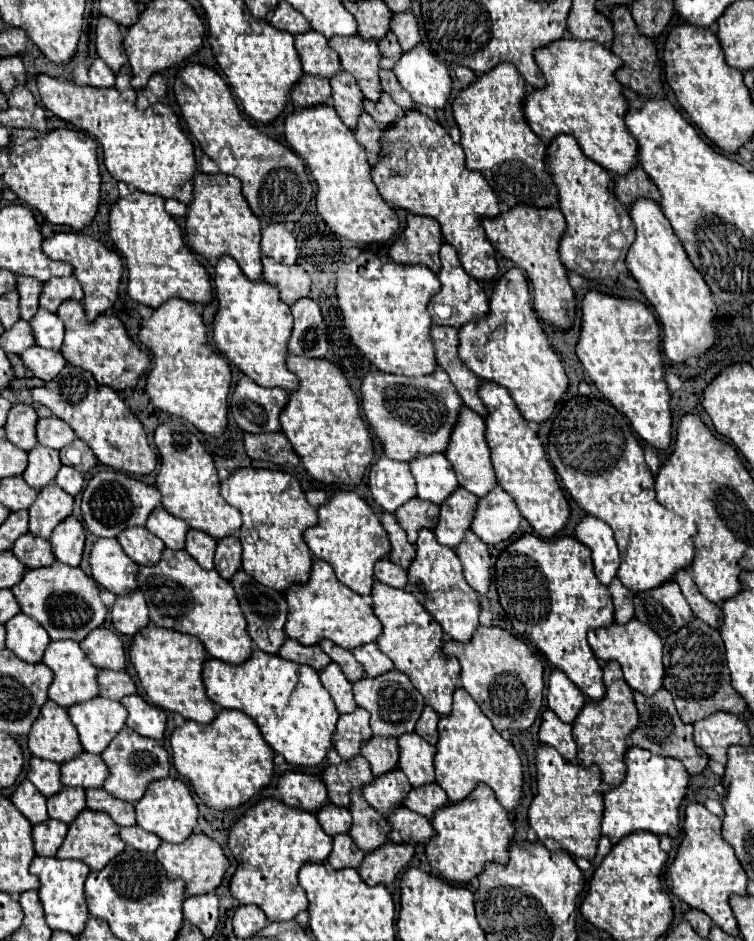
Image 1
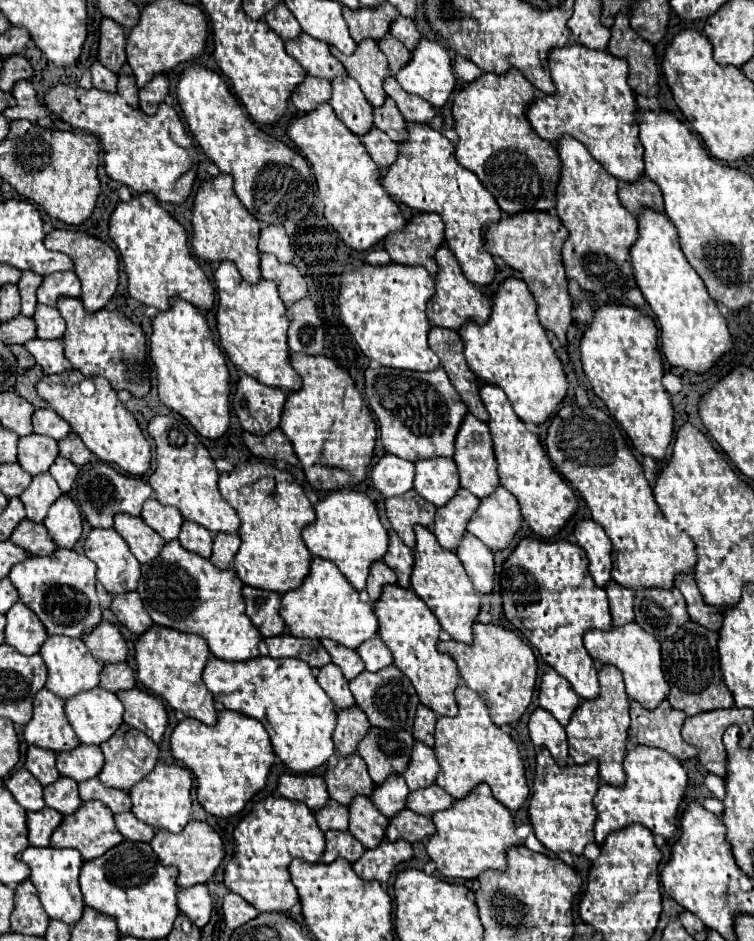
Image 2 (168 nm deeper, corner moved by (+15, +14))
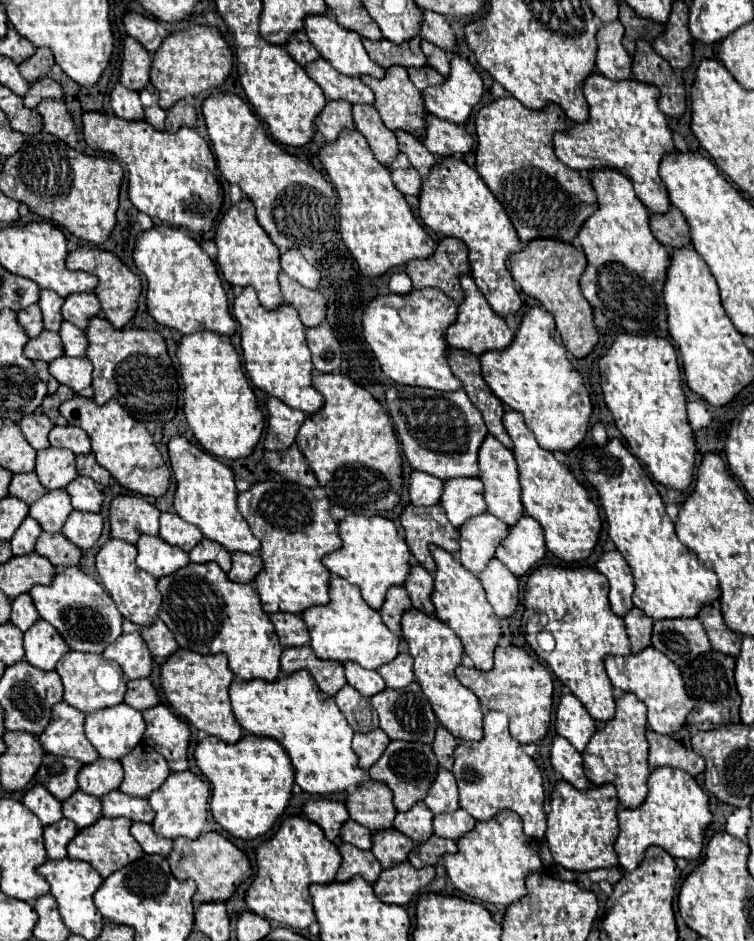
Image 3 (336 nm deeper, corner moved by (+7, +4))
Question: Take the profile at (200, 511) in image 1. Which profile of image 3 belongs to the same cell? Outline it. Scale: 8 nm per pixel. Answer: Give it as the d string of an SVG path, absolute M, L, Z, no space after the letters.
M172 436L168 442L170 466L174 470L176 492L174 492L174 510L186 522L198 526L202 534L218 544L222 544L228 552L258 552L260 542L250 532L246 520L236 508L236 486L234 474L228 466L216 460L212 454L200 450L196 444L186 440L184 436Z

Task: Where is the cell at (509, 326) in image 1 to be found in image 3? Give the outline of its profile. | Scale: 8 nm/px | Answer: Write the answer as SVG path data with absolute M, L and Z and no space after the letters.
M532 306L522 316L514 340L504 350L480 354L482 376L490 390L512 410L524 414L526 426L534 432L544 450L572 450L586 436L592 404L580 374L568 360L560 342L552 314L542 306Z

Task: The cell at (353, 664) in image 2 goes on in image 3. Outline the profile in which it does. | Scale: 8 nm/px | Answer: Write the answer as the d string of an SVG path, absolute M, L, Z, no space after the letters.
M344 662L344 672L346 672L348 684L354 686L366 698L386 688L382 676L376 670L366 670L356 662Z

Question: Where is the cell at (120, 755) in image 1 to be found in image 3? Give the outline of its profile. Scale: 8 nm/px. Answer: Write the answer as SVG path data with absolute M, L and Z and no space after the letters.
M144 742L138 744L120 762L124 768L124 780L120 784L120 790L128 796L148 798L150 792L160 788L160 784L170 774L166 760Z

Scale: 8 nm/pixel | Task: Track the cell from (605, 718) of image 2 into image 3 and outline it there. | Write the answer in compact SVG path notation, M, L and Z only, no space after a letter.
M624 692L616 698L616 716L608 720L596 734L590 738L586 750L582 752L584 758L584 772L592 784L610 782L616 786L618 800L626 808L640 806L640 800L648 794L648 742L646 742L646 708L644 704L632 696L632 692Z

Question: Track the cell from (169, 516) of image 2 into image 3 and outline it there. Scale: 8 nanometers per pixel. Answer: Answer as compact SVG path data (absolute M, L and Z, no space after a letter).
M162 512L160 514L160 538L172 546L182 548L184 552L190 552L202 540L202 532L194 524L184 522L178 514Z

